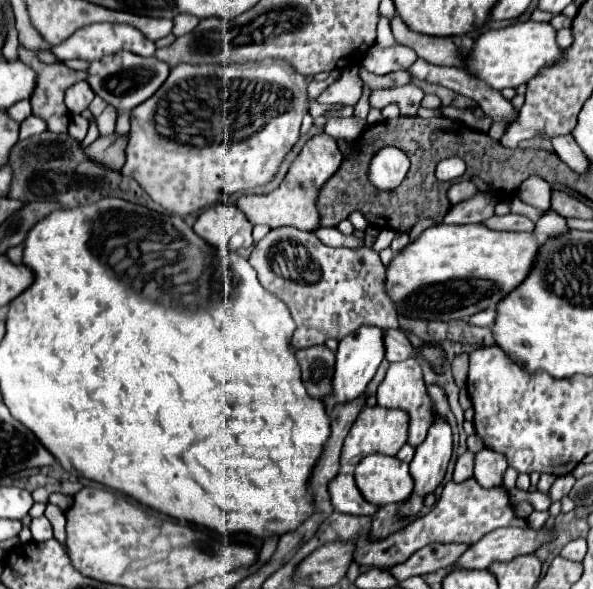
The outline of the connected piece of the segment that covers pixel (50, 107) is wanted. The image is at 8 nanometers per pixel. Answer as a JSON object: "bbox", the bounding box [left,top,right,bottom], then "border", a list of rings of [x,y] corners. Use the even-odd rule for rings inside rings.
{"bbox":[19,48,87,132],"border":[[[21,48],[19,58],[25,60],[37,74],[39,82],[31,96],[33,114],[43,118],[51,132],[68,132],[71,113],[64,103],[64,93],[67,86],[86,80],[87,72],[75,72],[63,62],[56,62],[53,66],[47,66],[37,60],[37,56],[31,50]]]}

